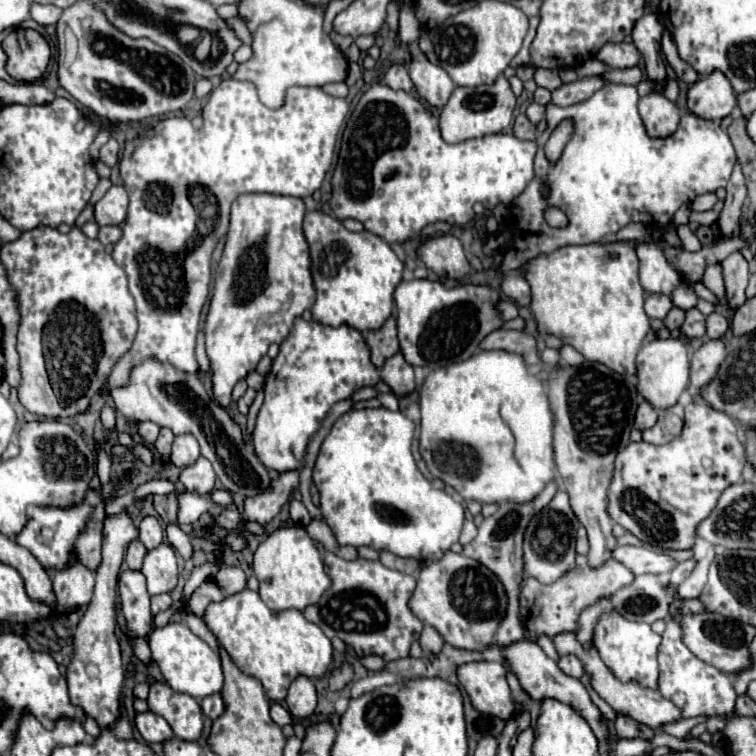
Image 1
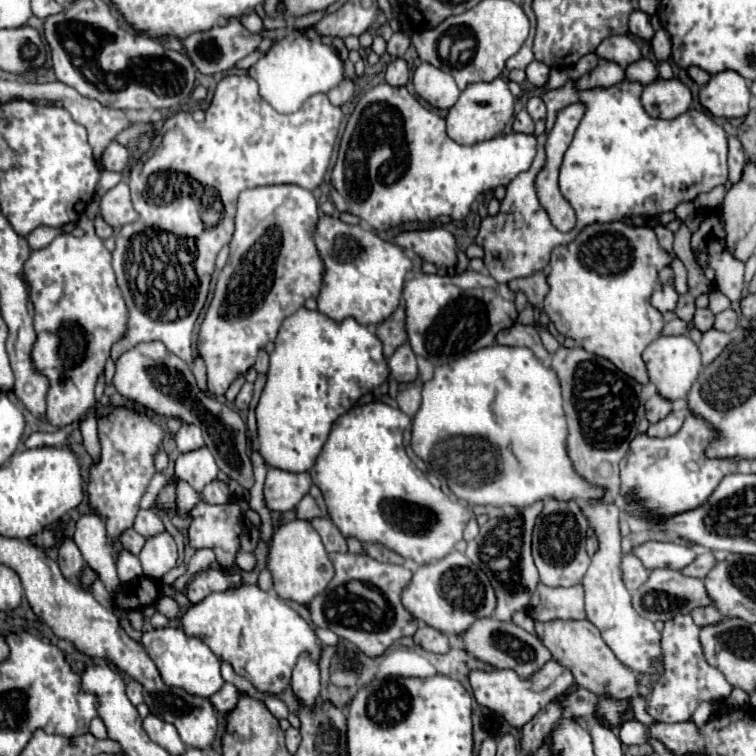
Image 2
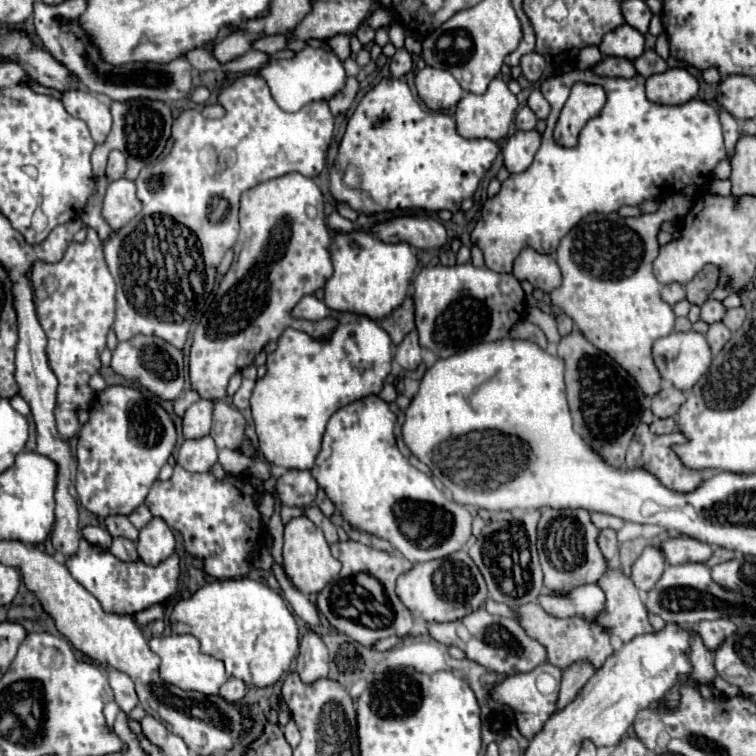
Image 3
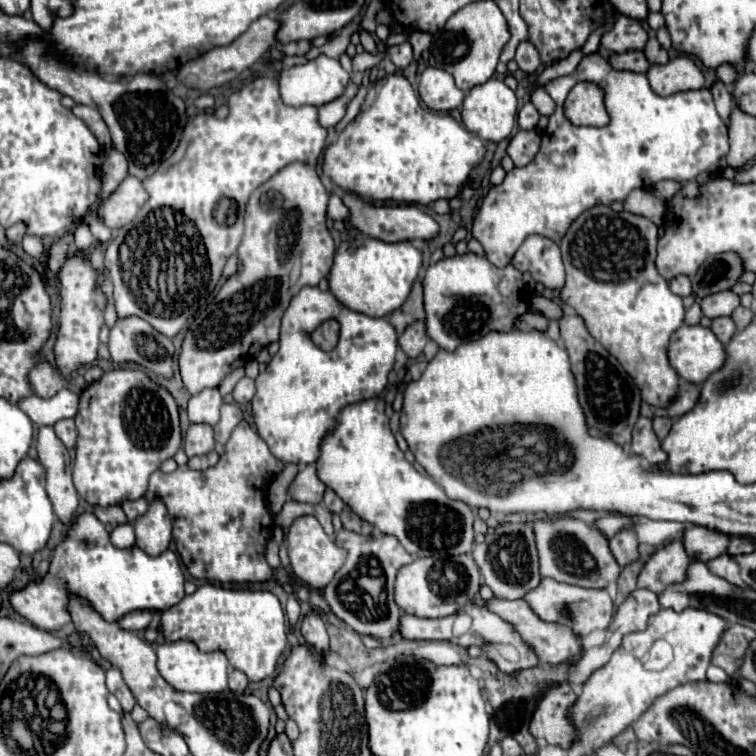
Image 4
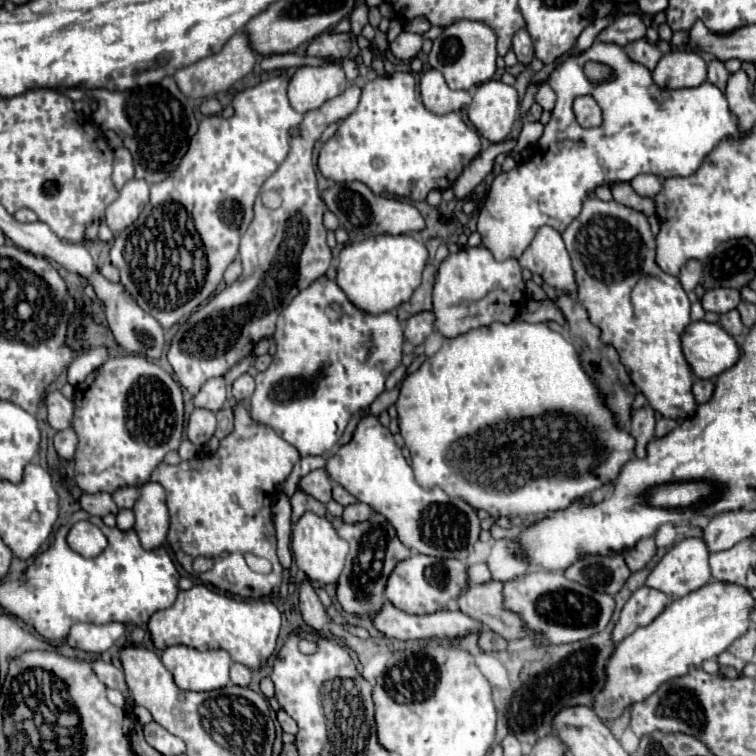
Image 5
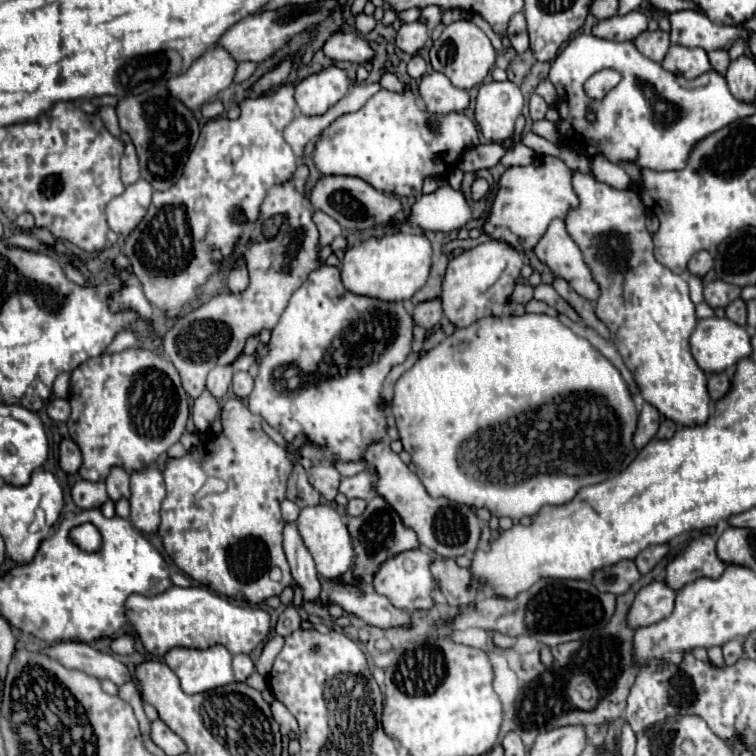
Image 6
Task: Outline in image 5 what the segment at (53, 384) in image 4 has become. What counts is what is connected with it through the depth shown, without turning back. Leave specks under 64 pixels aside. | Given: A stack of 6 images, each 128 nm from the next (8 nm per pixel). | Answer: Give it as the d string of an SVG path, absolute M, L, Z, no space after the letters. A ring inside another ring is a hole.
M46 396L46 408L48 408L48 422L54 430L64 430L70 426L74 402L64 396Z

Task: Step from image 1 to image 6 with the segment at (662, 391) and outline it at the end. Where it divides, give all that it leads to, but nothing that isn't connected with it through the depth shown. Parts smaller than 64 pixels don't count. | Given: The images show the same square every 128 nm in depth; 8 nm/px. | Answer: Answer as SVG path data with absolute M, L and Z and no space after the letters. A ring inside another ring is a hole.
M712 316L698 320L690 346L702 370L724 372L752 352L748 338L746 326L740 326L728 318Z

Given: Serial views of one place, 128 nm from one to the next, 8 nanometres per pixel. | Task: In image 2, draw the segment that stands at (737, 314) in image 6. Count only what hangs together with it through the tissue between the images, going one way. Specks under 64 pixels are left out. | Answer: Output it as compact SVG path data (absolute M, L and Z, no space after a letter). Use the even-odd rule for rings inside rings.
M710 328L708 332L704 332L702 342L698 344L700 354L702 354L702 364L708 366L726 348L728 342L730 342L730 334L726 334L726 332L720 332L716 328Z

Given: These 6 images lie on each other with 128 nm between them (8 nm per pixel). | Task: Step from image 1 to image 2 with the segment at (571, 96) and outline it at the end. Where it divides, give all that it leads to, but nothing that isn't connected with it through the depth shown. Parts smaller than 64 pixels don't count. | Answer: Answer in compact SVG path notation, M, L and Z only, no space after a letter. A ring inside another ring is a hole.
M600 60L600 64L590 70L588 74L584 74L580 80L576 80L578 88L610 88L612 84L622 82L624 76L624 68L620 68L618 64L612 64L608 60Z

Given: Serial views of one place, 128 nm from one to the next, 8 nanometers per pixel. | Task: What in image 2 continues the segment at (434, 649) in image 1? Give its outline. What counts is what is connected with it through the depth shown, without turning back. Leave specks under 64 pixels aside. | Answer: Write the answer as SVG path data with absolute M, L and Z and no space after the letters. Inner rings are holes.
M430 626L418 628L418 632L414 634L414 644L422 646L424 650L436 652L436 654L444 654L450 650L450 638L446 634L442 634L440 630L430 628Z

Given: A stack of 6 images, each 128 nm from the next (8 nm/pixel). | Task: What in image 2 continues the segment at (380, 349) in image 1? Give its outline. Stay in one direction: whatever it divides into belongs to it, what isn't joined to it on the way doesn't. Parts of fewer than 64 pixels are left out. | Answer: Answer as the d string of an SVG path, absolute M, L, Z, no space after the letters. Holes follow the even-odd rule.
M400 306L388 320L380 322L376 326L376 334L384 342L384 356L390 358L394 354L394 350L408 340L408 334L406 334L406 310L404 310L404 306Z

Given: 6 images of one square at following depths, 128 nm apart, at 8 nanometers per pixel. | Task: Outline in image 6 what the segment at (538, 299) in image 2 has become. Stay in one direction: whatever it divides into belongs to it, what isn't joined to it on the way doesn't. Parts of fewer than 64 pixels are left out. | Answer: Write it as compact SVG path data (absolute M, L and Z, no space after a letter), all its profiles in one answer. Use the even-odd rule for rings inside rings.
M552 220L542 240L536 244L534 254L544 262L554 276L564 278L580 296L596 302L600 286L592 278L592 270L584 264L578 244L568 236L564 220Z

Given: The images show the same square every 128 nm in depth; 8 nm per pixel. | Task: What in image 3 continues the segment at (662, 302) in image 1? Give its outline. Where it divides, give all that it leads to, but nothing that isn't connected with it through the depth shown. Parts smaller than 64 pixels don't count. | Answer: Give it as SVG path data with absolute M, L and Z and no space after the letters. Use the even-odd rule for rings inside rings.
M678 282L666 284L666 286L662 288L662 298L664 298L670 306L674 306L676 302L680 302L680 300L686 298L686 296L684 296L684 286L678 284Z

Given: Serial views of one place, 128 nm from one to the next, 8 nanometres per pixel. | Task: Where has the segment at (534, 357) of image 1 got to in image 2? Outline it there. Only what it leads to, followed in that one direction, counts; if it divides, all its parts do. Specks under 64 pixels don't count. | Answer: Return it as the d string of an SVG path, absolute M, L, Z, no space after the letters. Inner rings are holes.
M514 324L512 328L506 328L502 330L498 336L496 336L496 342L498 344L504 344L504 346L526 346L530 348L536 358L540 360L546 360L550 354L546 352L546 348L542 346L542 340L536 332L534 326L524 326L524 324Z

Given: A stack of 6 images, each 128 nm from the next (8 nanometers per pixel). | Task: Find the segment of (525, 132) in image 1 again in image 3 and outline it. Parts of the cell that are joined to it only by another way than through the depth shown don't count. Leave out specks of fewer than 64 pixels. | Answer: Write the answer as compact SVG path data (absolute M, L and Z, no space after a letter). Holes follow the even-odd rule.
M524 106L516 114L516 128L518 130L534 130L536 128L536 114L528 106Z

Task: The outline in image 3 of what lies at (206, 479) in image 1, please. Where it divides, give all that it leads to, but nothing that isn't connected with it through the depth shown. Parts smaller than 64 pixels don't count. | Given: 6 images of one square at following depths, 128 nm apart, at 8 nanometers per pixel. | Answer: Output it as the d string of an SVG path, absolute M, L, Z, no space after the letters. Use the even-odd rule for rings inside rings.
M212 436L184 440L178 452L178 464L190 472L208 472L218 460L218 450Z

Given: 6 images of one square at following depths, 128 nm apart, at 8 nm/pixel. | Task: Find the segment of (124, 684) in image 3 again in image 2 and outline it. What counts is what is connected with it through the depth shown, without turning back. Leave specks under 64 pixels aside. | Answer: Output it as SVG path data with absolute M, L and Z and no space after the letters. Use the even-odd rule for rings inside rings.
M130 680L130 682L126 684L126 694L128 694L128 700L130 700L134 706L138 706L138 704L142 702L142 686L140 686L136 680Z

